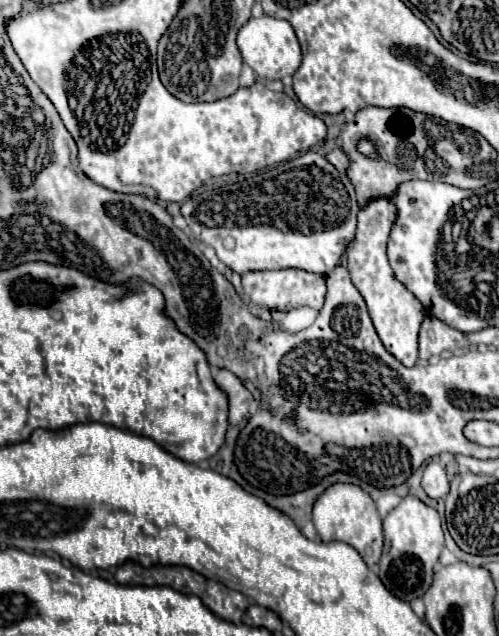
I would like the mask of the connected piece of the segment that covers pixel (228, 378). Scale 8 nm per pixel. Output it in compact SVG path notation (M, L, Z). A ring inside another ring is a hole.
M211 368L211 376L213 376L215 384L227 394L227 402L229 402L229 426L237 426L247 416L247 412L249 412L249 408L253 404L251 392L229 370Z

